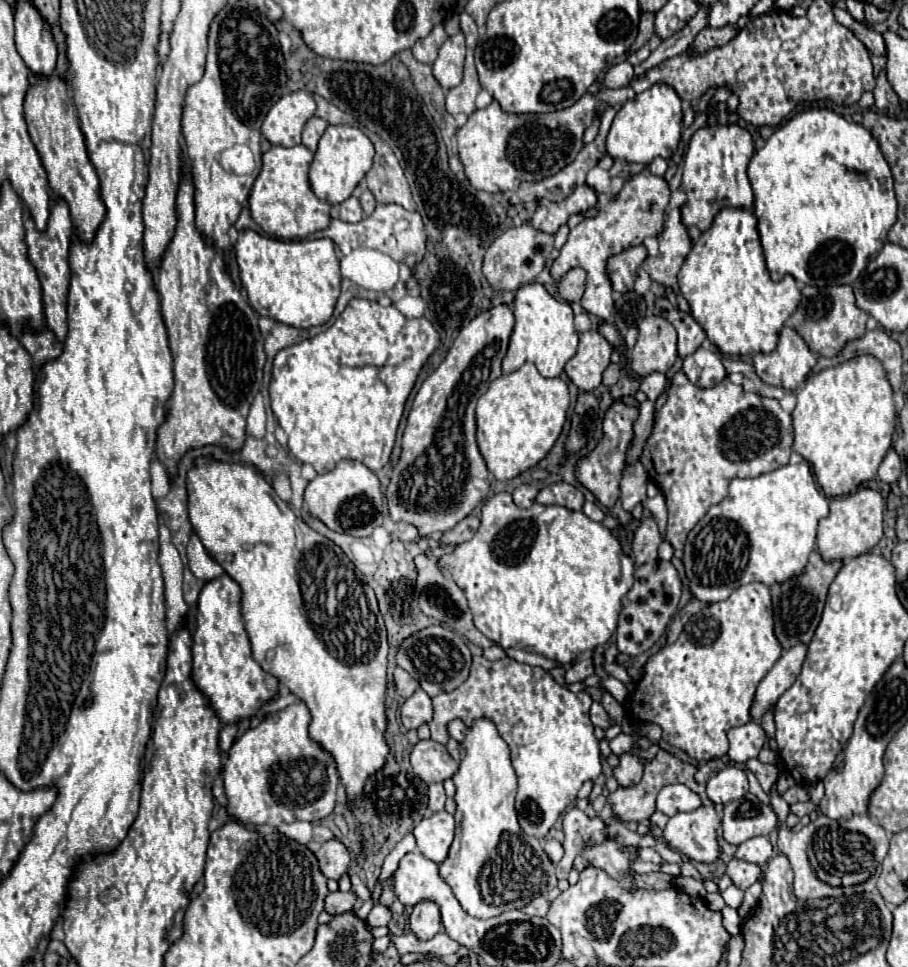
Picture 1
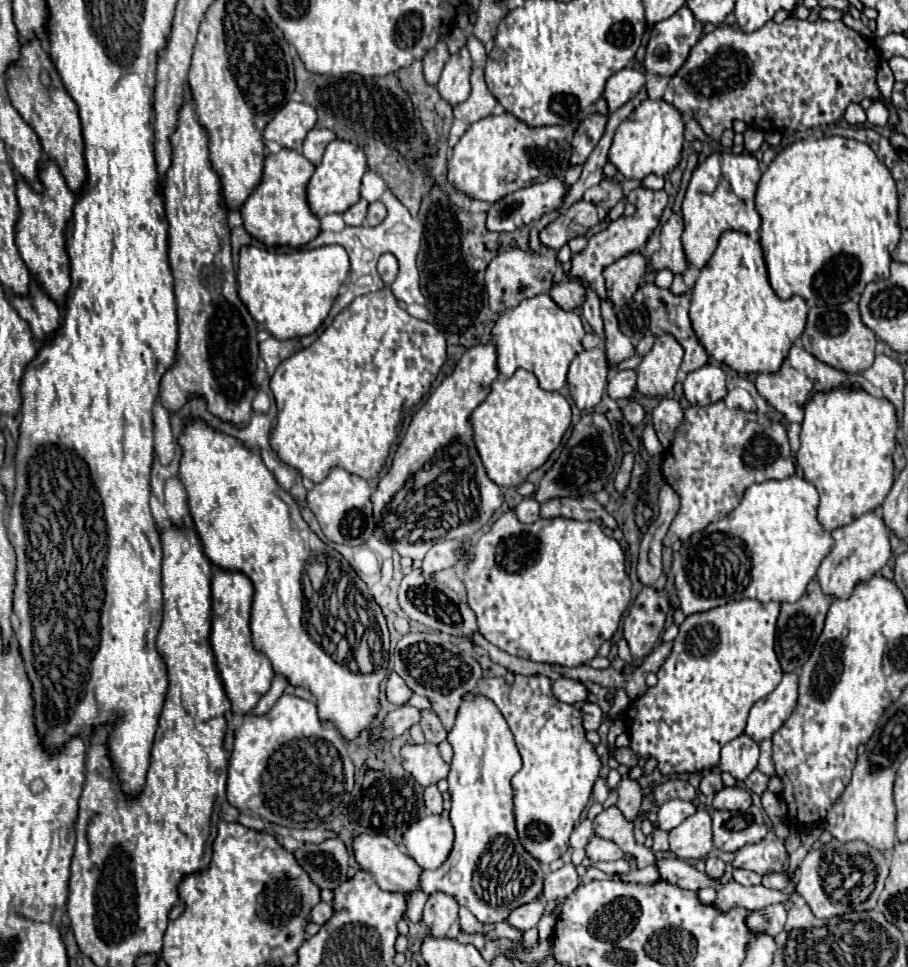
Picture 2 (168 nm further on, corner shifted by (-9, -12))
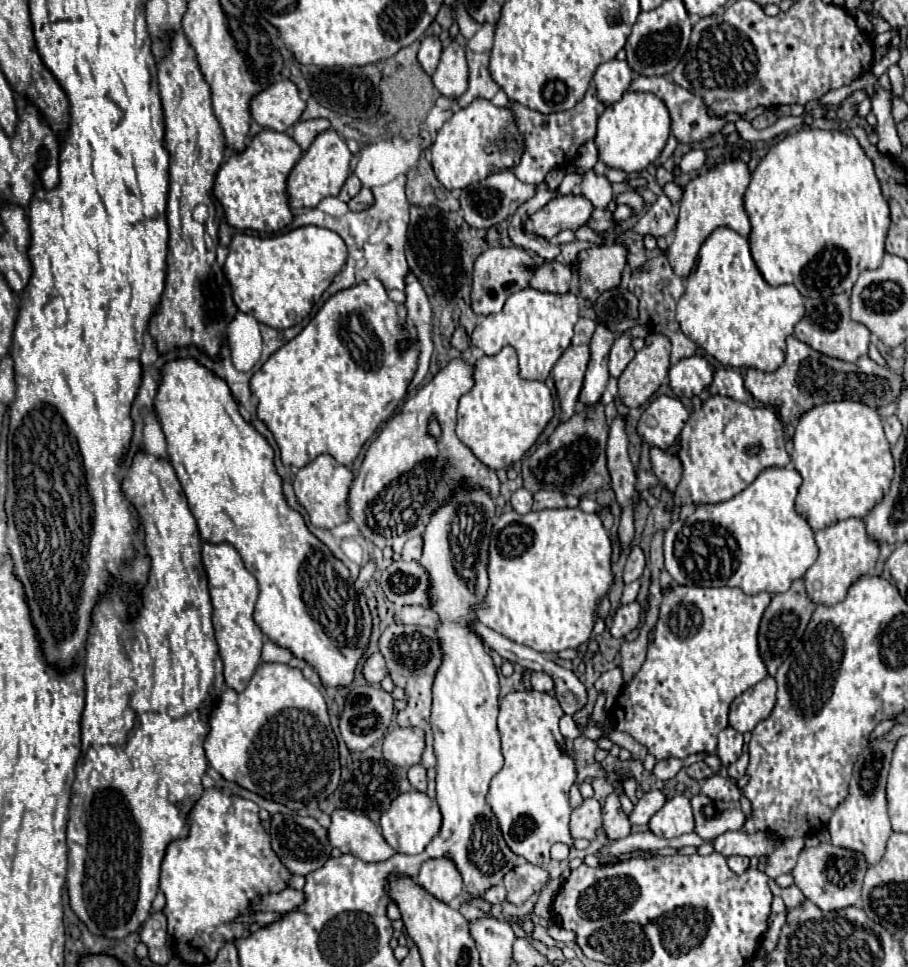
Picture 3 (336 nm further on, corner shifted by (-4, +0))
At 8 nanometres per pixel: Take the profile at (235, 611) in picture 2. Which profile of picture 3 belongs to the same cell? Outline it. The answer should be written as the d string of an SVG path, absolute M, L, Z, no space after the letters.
M203 542L201 560L209 580L209 594L213 604L213 628L219 646L219 656L225 666L225 684L241 692L241 688L245 688L249 676L253 676L257 664L261 662L261 646L265 638L253 620L253 608L259 594L257 580L243 566L239 552L227 542L223 544Z

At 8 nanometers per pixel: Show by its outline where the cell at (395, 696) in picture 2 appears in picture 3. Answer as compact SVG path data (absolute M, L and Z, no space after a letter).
M375 652L375 654L371 654L367 660L365 660L365 664L363 664L363 676L365 676L365 680L369 682L369 684L379 684L389 672L387 672L387 664L385 664L385 660L383 660L383 656L379 654L379 652Z

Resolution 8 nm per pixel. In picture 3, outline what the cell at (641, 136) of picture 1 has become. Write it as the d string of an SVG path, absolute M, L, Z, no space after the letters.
M625 92L621 100L607 106L597 118L595 146L599 160L603 160L609 168L617 168L627 174L641 172L651 162L655 162L655 158L665 148L667 138L669 112L665 112L665 104L661 104L657 96L649 96L649 92Z

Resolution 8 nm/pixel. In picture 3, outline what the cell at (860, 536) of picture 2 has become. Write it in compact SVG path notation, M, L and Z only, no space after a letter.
M847 518L847 520L841 520L833 526L819 530L815 534L815 542L819 548L819 558L803 576L807 596L817 606L819 604L833 606L845 598L849 586L855 580L873 572L877 556L879 556L879 546L877 546L877 542L869 540L869 536L865 532L865 522L859 518Z

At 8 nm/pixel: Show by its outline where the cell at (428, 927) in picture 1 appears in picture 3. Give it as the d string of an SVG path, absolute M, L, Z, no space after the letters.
M431 858L423 862L417 876L417 884L421 884L427 892L437 896L445 904L457 898L463 888L461 874L449 858Z

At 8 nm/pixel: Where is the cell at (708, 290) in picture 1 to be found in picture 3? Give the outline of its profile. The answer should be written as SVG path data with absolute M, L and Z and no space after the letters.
M717 228L701 246L699 262L693 274L685 282L685 294L677 302L677 322L681 332L701 346L709 356L725 366L755 368L761 372L777 370L785 360L785 340L793 334L795 324L805 316L803 296L794 285L769 286L757 270L749 240L729 228Z

